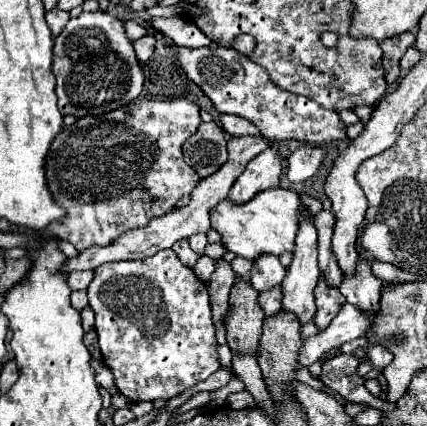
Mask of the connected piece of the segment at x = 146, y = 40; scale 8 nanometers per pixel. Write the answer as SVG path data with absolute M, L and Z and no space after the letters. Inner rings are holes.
M148 34L148 36L142 36L140 40L134 42L134 50L136 50L136 56L142 64L148 62L148 58L154 54L154 36Z

